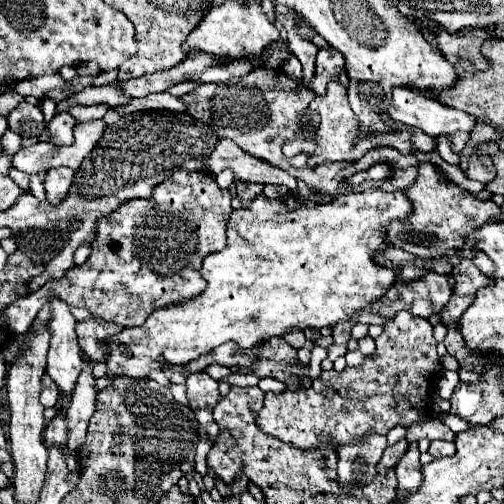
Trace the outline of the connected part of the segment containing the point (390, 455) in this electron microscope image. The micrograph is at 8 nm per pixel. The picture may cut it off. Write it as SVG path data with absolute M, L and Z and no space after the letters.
M401 439L399 443L395 443L395 445L387 447L387 449L385 449L385 453L383 453L383 457L381 457L381 461L377 463L377 471L379 471L379 473L383 473L383 471L393 469L393 467L399 463L399 459L405 455L407 445L409 445L409 443L407 443L405 439Z

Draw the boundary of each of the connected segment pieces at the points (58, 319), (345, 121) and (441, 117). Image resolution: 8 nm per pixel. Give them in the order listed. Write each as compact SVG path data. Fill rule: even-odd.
M49 301L53 309L51 327L51 345L47 357L47 373L57 383L63 395L71 395L77 383L77 377L83 369L81 349L77 345L77 333L73 333L77 321L69 311L69 305L63 301Z
M329 83L327 85L327 93L325 97L315 97L305 115L301 117L301 127L313 127L313 115L319 117L319 125L311 131L311 139L321 143L319 149L309 157L309 165L315 167L319 163L325 163L325 161L357 161L363 157L363 153L367 153L369 149L375 149L375 147L393 147L393 149L399 149L399 153L411 153L413 145L409 143L409 133L371 133L371 135L365 135L361 137L361 131L358 129L357 121L354 121L353 116L356 116L351 107L349 107L349 101L347 101L347 91L343 85L339 83Z
M405 87L393 89L393 99L387 113L393 121L419 127L431 137L447 135L453 131L471 133L471 129L475 127L475 117L471 117L469 113L441 105L439 101L423 97Z

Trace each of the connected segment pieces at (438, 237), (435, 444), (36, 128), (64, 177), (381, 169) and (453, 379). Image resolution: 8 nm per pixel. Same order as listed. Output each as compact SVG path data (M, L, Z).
M419 163L417 179L413 185L405 189L405 195L409 197L413 211L403 221L391 221L385 235L387 243L393 247L399 247L403 251L411 251L411 255L417 257L461 257L471 259L475 267L481 273L493 273L493 261L485 257L485 253L477 253L465 243L465 237L469 231L483 225L483 221L489 221L493 215L493 203L491 201L479 201L469 191L461 189L453 181L443 181L439 175L439 169L433 163Z
M431 441L429 453L439 459L439 457L453 457L455 455L455 443L439 443L439 441Z
M21 101L9 115L7 115L9 129L19 133L21 137L39 137L45 129L43 113L39 107L29 105L27 101Z
M55 167L47 171L47 177L43 181L47 203L57 205L65 199L65 193L69 191L73 183L73 171L69 167Z
M377 163L377 165L373 165L373 167L369 167L369 169L361 171L361 173L357 173L357 175L353 177L351 185L353 185L353 189L357 189L357 185L359 185L361 181L367 181L367 179L373 179L373 181L385 181L387 177L391 177L389 165L385 165L385 163Z
M443 371L439 377L437 377L437 393L443 397L443 399L449 399L453 389L459 385L459 373L457 371Z

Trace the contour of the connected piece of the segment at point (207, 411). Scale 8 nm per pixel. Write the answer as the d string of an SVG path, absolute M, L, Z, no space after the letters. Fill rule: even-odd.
M191 373L187 375L187 397L189 405L195 413L195 419L205 427L209 439L217 443L219 427L213 419L213 407L219 401L219 391L217 391L217 381L211 379L207 373Z

